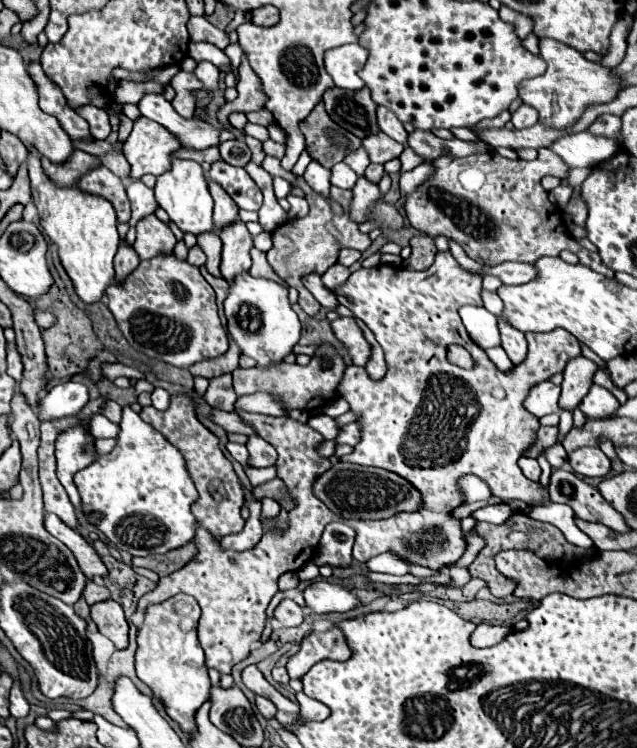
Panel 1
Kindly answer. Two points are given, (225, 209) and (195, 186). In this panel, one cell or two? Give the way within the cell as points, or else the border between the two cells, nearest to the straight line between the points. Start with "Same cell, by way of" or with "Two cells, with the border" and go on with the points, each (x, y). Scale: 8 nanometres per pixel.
Two cells, with the border (205, 175), (207, 186), (209, 192), (211, 193), (212, 201), (214, 204), (212, 213), (212, 217), (214, 220), (214, 231)

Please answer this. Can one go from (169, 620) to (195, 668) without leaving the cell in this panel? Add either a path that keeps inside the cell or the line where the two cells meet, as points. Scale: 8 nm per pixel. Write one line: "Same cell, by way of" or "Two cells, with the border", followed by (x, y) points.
Same cell, by way of (182, 668)

